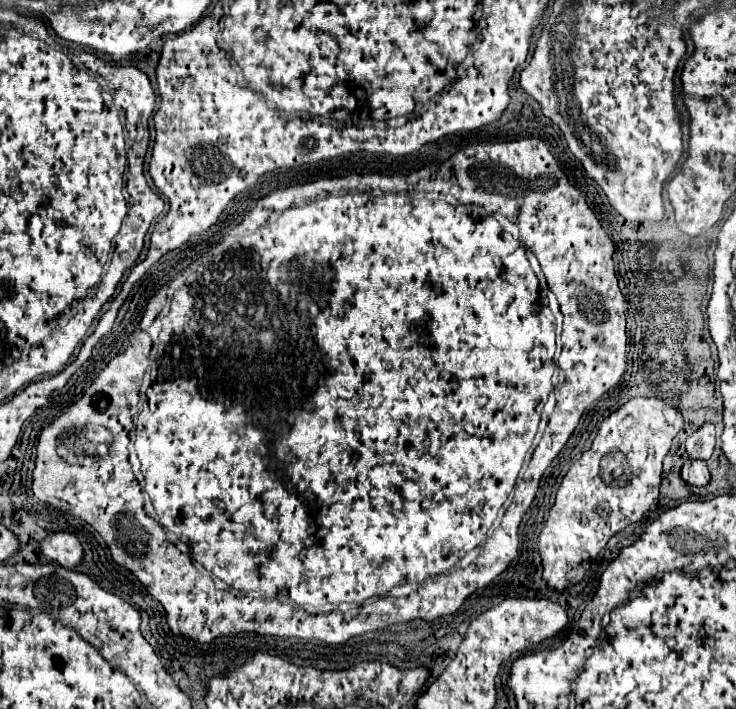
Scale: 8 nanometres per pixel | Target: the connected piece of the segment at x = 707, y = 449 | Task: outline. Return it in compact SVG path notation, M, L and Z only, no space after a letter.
M704 424L686 440L686 452L692 460L710 460L714 452L714 424Z

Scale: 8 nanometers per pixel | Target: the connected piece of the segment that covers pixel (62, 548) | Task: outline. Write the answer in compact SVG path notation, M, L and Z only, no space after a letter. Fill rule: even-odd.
M66 532L48 536L40 548L42 548L42 554L46 556L46 560L52 560L68 570L76 570L84 560L84 550L82 550L78 538L72 534L66 534Z

